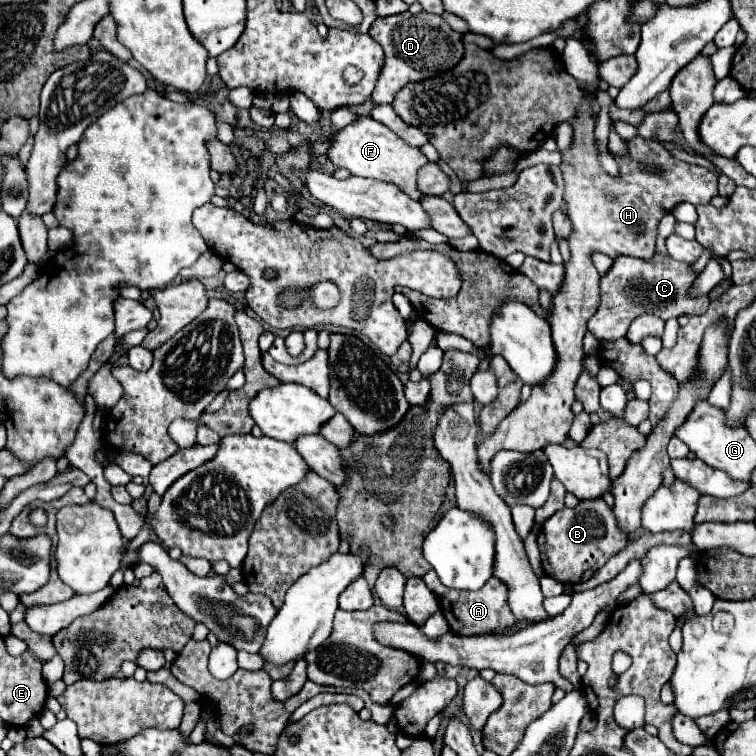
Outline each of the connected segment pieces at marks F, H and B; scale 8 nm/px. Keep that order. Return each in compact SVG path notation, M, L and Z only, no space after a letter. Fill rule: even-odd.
M357 115L349 127L333 133L329 137L329 149L325 155L333 165L349 169L355 177L371 177L395 183L411 199L421 199L421 191L417 189L417 169L427 163L427 157L417 147L403 143L389 127L377 123L371 117Z
M589 97L581 103L577 111L575 143L569 151L563 151L561 171L565 177L565 203L569 205L569 219L573 223L573 233L569 237L571 259L565 263L565 281L557 297L553 297L551 305L551 331L553 343L559 353L557 367L549 379L541 385L535 385L531 397L513 409L497 427L493 437L485 439L479 447L479 463L485 473L489 473L489 461L499 449L515 449L515 451L535 451L545 443L563 443L569 437L571 423L575 413L571 409L575 401L575 383L581 375L583 361L583 335L587 331L589 317L597 311L599 305L599 273L591 263L591 251L607 253L609 257L629 255L639 259L651 259L655 253L655 235L657 223L665 213L669 213L681 201L689 201L693 205L709 203L711 197L719 195L717 175L705 167L689 165L685 161L677 161L669 155L669 151L651 139L631 139L631 153L627 159L617 157L621 167L621 177L609 177L597 159L597 147L593 137L595 121L591 119ZM639 163L647 163L651 167L661 167L663 175L655 175L649 171L641 171Z
M587 499L585 503L579 501L579 505L573 509L565 507L551 515L539 531L539 551L543 569L549 577L561 583L587 581L625 545L627 537L621 535L621 531L617 529L615 515L603 499Z

